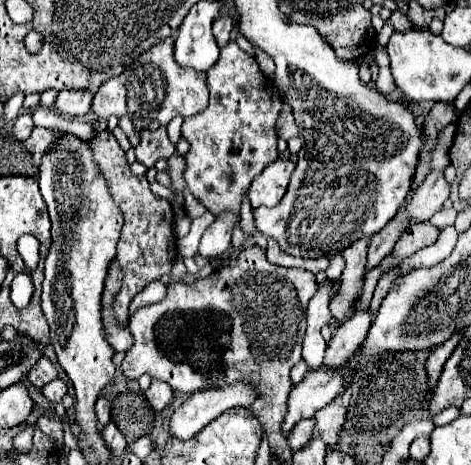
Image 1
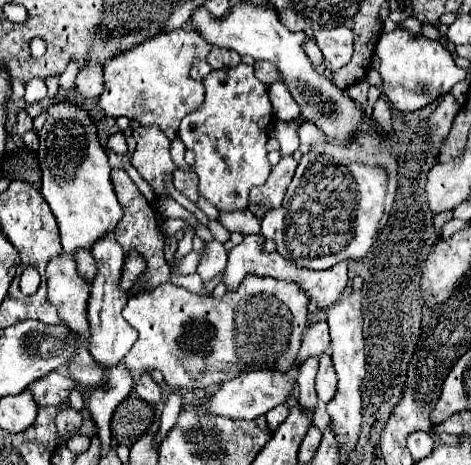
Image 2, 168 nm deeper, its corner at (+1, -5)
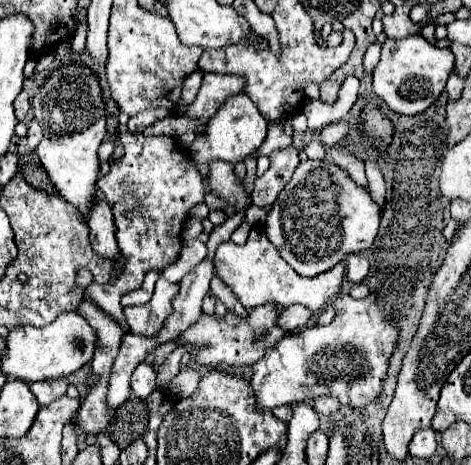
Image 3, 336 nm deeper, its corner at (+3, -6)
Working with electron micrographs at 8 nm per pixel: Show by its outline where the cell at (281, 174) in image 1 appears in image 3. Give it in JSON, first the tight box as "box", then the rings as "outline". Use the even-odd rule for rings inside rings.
{"box":[251,147,299,211],"outline":[[[295,147],[273,151],[269,159],[271,167],[261,177],[255,179],[255,187],[251,191],[251,205],[257,205],[265,211],[271,209],[273,201],[277,199],[277,195],[287,185],[287,181],[291,179],[293,171],[299,165],[299,155]]]}

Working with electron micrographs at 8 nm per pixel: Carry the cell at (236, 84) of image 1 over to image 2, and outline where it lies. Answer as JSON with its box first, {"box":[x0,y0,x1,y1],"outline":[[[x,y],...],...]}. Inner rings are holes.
{"box":[179,64,273,212],"outline":[[[237,64],[235,68],[225,68],[225,70],[211,70],[203,78],[205,86],[205,100],[203,104],[187,114],[179,126],[179,138],[183,144],[195,152],[195,164],[193,170],[199,176],[199,196],[207,198],[219,212],[233,212],[233,210],[245,210],[247,200],[249,200],[249,190],[257,184],[263,184],[265,178],[269,176],[269,162],[267,162],[267,132],[269,124],[273,122],[273,108],[269,102],[267,86],[261,84],[255,74],[251,64]]]}

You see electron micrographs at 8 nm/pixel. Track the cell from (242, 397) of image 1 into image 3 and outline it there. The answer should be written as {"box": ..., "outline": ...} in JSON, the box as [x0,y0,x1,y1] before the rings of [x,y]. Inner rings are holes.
{"box":[249,293,397,411],"outline":[[[343,293],[335,299],[335,319],[325,325],[313,325],[285,335],[271,347],[251,371],[249,385],[255,397],[255,409],[269,411],[281,405],[311,401],[317,395],[333,395],[343,405],[363,407],[381,391],[389,357],[397,345],[397,329],[375,305],[375,297],[353,299]]]}

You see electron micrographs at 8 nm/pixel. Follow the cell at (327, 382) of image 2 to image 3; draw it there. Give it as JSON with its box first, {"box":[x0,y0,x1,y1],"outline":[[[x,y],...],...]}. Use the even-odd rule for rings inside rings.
{"box":[313,395,341,417],"outline":[[[323,395],[323,397],[313,399],[313,407],[315,407],[315,411],[317,411],[321,417],[331,417],[333,413],[337,413],[339,405],[341,405],[341,403],[339,403],[335,397],[331,397],[331,395]]]}

